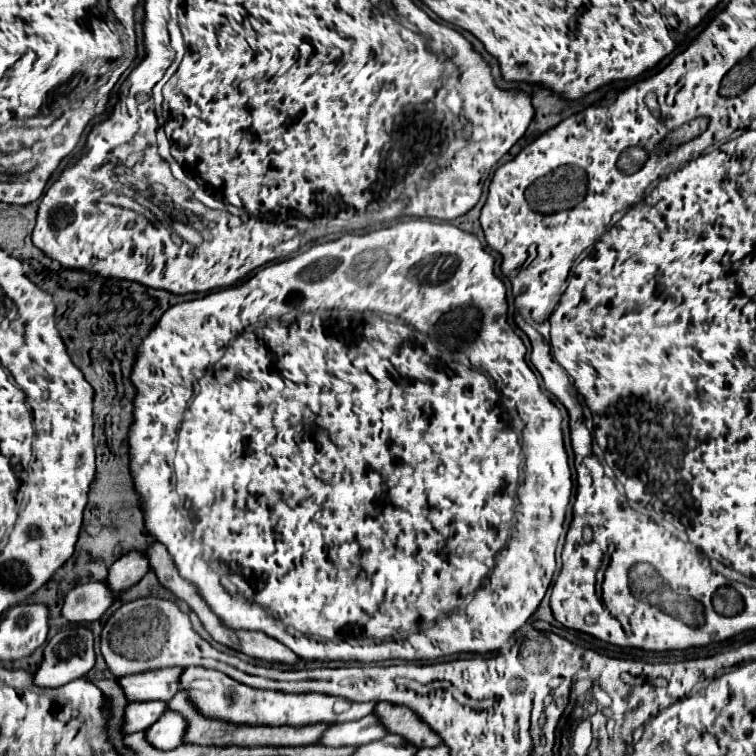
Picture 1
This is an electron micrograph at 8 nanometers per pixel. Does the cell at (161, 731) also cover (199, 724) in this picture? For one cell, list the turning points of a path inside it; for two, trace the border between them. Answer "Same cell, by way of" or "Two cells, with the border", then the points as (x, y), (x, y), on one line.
Two cells, with the border (169, 709), (175, 710), (176, 712), (181, 712), (182, 716), (185, 716), (186, 720), (189, 722), (188, 733), (186, 734), (184, 743)

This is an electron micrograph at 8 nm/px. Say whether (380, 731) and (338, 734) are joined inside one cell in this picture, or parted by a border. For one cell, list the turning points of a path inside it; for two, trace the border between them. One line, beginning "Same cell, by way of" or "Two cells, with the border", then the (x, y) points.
Same cell, by way of (367, 734)

